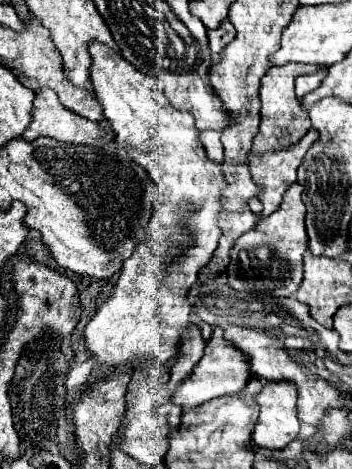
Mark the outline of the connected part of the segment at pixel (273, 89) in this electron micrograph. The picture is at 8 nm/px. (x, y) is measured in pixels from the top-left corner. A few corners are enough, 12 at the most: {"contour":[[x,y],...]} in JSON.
{"contour":[[287,63],[261,79],[252,152],[289,149],[311,121],[295,79],[321,65]]}

